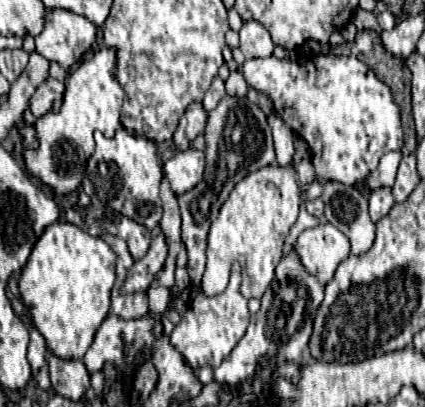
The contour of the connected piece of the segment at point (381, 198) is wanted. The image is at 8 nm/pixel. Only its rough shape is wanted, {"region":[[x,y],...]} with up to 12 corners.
{"region":[[391,189],[373,191],[369,197],[369,215],[377,223],[395,201]]}

